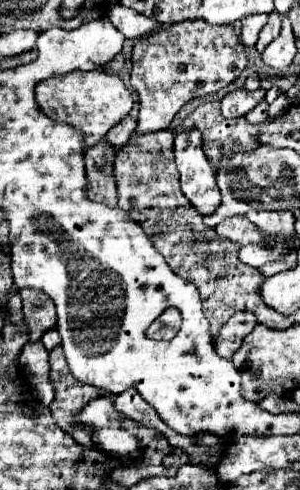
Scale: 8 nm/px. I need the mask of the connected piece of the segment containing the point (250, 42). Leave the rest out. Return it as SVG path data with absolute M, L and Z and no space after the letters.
M246 16L246 18L242 20L240 32L242 32L242 42L244 42L246 46L254 46L254 44L256 44L258 32L260 32L262 26L266 24L266 18L268 18L268 16Z

